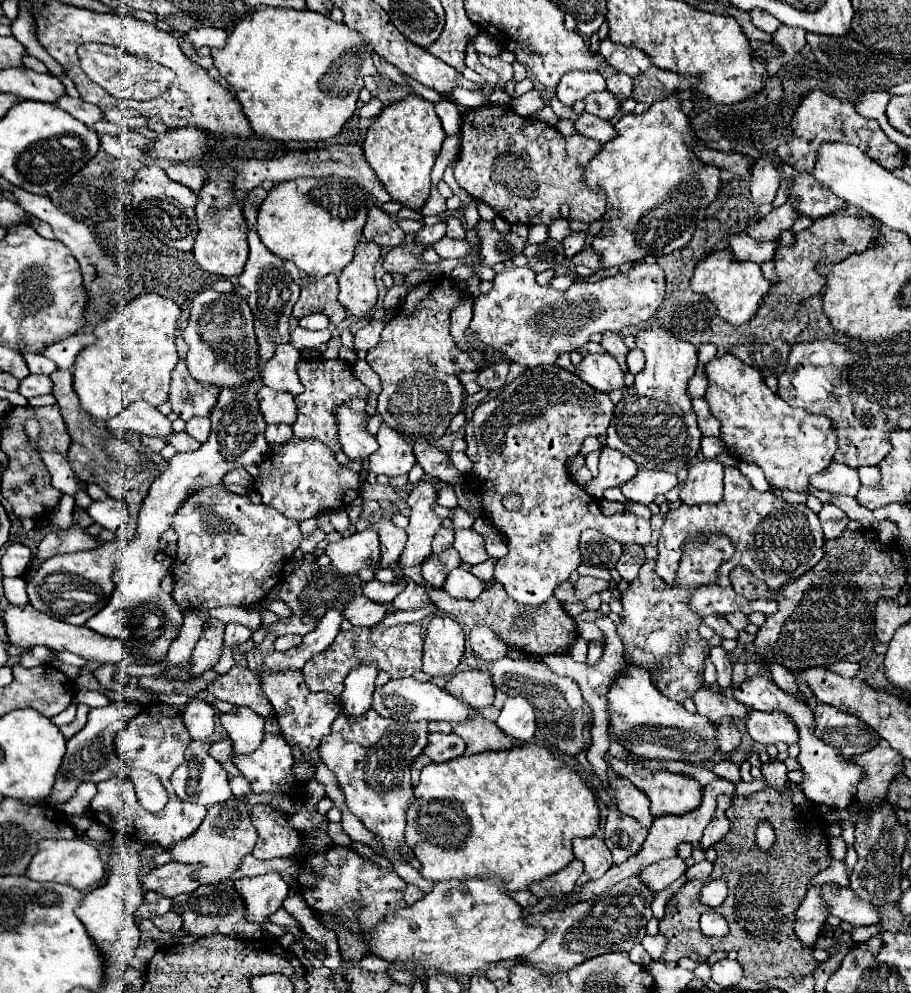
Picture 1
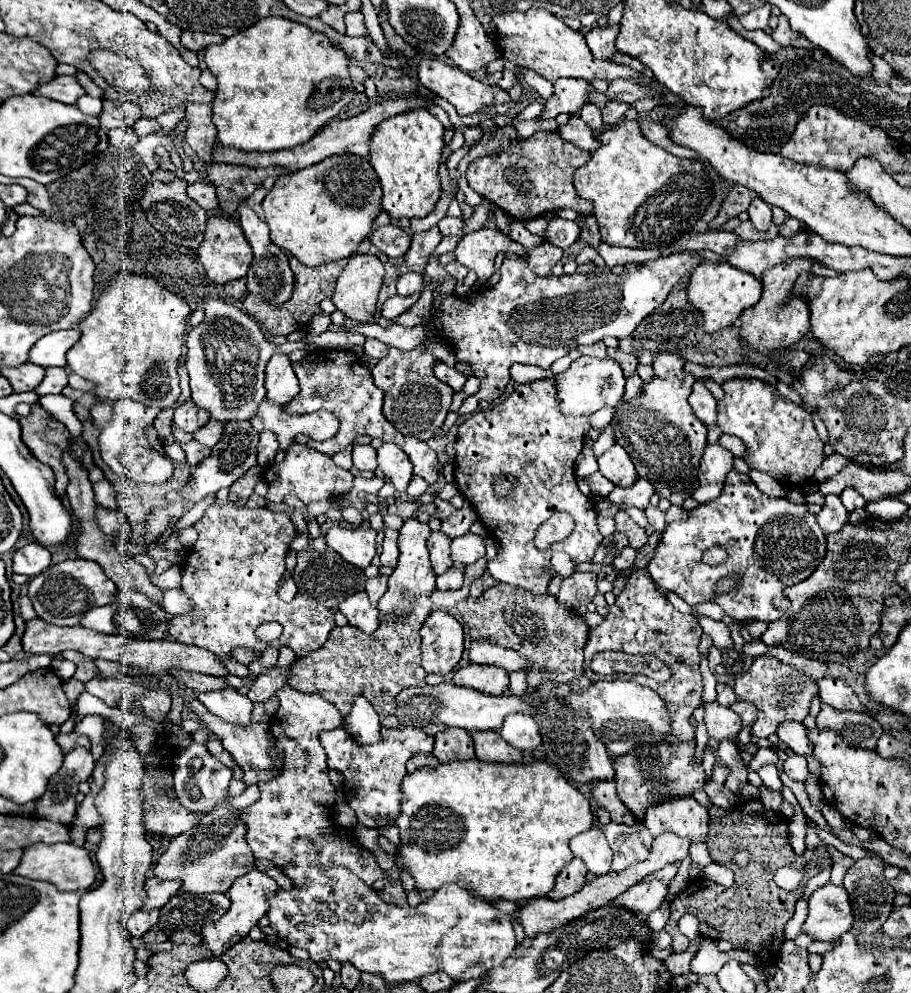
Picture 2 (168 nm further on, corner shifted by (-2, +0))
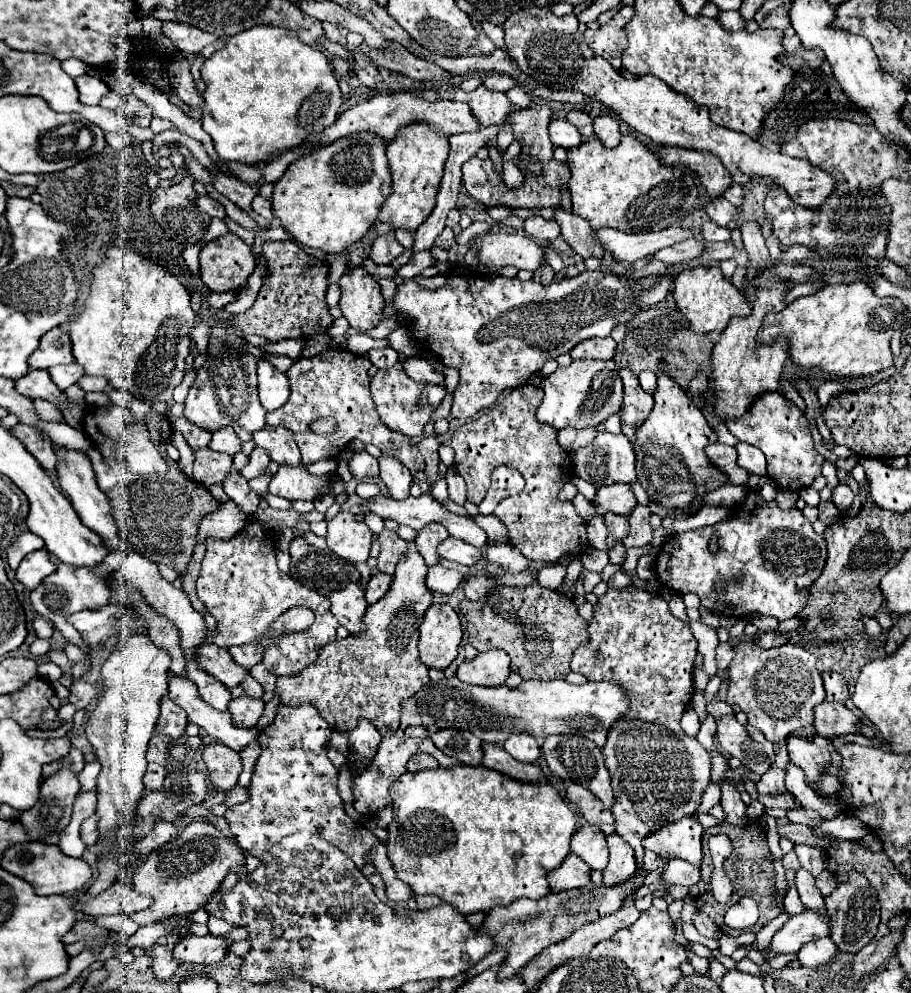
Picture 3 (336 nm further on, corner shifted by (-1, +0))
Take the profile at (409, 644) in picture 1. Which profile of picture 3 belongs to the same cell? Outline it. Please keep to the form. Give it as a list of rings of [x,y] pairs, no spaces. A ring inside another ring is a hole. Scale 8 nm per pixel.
[[[410,541],[404,559],[396,565],[388,593],[370,605],[364,615],[368,629],[328,643],[318,659],[296,677],[278,677],[274,693],[280,695],[282,703],[312,703],[328,725],[338,731],[348,731],[356,727],[358,717],[366,717],[382,735],[394,735],[400,727],[400,703],[430,683],[428,667],[418,661],[416,647],[424,611],[432,605],[432,591],[426,589],[424,581],[426,569],[416,543]]]

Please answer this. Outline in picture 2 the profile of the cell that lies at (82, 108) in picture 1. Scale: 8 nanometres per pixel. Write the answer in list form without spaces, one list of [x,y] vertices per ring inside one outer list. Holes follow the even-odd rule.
[[[107,99],[103,103],[103,113],[99,117],[101,125],[105,129],[115,129],[115,127],[133,127],[137,123],[137,119],[141,119],[143,113],[141,113],[141,107],[133,101],[113,101],[113,99]]]

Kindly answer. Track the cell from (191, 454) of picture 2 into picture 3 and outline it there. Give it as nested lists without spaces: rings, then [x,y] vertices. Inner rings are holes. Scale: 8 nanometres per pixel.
[[[208,447],[194,451],[194,479],[204,485],[212,487],[214,483],[222,483],[232,469],[232,457],[228,453],[216,453]]]

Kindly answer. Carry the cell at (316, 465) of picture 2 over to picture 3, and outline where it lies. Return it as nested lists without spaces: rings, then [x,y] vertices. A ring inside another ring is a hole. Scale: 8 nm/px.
[[[280,465],[276,475],[272,475],[268,491],[272,495],[296,501],[296,499],[316,499],[320,489],[332,481],[332,475],[314,475],[306,465]]]

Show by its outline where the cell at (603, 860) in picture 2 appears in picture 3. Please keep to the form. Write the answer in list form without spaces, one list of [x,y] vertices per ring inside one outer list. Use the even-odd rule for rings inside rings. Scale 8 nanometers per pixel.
[[[582,825],[572,837],[572,853],[576,853],[592,871],[602,871],[608,865],[606,837],[596,825]]]

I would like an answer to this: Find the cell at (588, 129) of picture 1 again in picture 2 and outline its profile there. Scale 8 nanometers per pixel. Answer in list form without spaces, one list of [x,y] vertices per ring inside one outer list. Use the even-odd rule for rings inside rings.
[[[571,115],[565,125],[559,125],[557,133],[561,135],[561,139],[565,139],[565,141],[573,143],[575,147],[579,147],[583,151],[589,151],[589,153],[593,153],[599,145],[597,135],[577,115]]]

